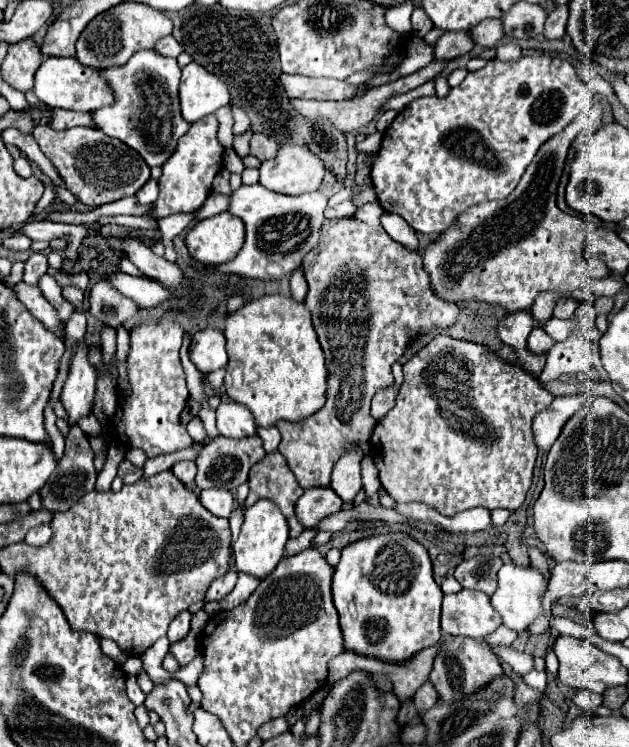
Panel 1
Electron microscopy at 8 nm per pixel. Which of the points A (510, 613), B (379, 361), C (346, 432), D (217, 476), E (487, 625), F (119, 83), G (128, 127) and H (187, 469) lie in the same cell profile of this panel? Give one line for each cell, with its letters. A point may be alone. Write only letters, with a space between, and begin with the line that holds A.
A
B C
D
E
F G
H

